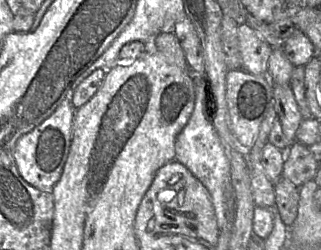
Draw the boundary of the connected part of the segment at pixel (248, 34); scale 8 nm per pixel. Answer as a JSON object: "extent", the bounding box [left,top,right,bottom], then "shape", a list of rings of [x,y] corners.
{"extent":[238,23,273,75],"shape":[[[245,23],[239,25],[238,37],[242,69],[254,75],[265,74],[273,48]]]}

